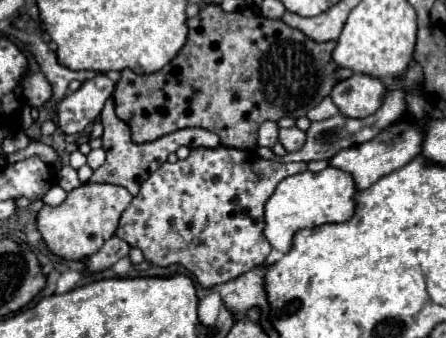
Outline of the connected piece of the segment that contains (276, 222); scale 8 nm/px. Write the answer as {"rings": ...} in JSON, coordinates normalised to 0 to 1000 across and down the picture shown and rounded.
{"rings":[[[726,497],[722,509],[673,509],[637,527],[614,574],[592,604],[592,698],[610,734],[641,746],[650,740],[655,698],[677,675],[704,675],[735,657],[776,657],[794,633],[798,550],[785,515],[758,497]]]}

